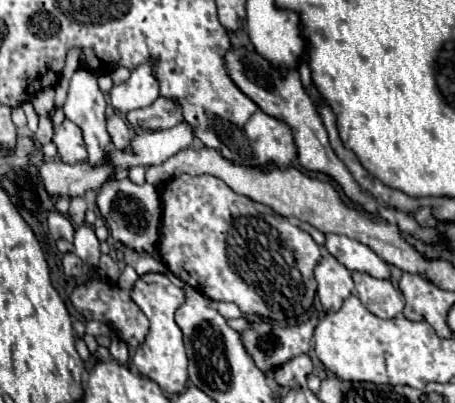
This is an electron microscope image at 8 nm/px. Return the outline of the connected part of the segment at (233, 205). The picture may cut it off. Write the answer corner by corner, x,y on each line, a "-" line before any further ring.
181,174
159,188
161,194
161,236
159,258
185,284
193,286
211,300
233,302
243,314
259,314
273,320
287,320
305,314
315,298
315,264
321,260
321,248
295,222
279,216
269,206
247,196
235,194
215,176

